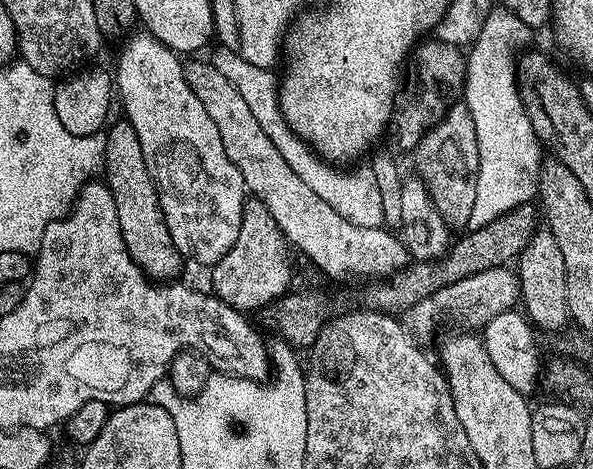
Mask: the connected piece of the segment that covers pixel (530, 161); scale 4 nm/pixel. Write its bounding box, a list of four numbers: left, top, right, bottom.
[461,59,541,226]

